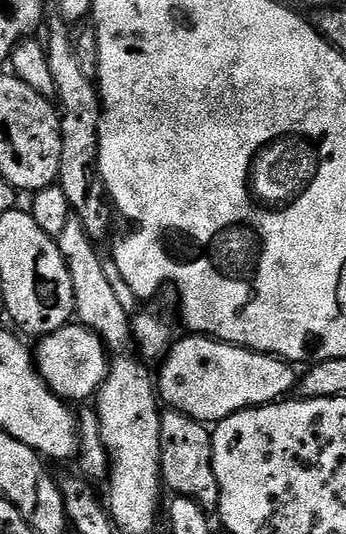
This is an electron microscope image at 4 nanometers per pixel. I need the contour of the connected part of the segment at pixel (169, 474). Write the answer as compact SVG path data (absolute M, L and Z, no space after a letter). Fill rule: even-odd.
M162 410L161 428L159 429L161 442L161 482L166 488L174 492L174 496L195 501L206 513L216 512L219 508L219 481L215 477L213 468L213 433L206 424L187 417L185 413Z

